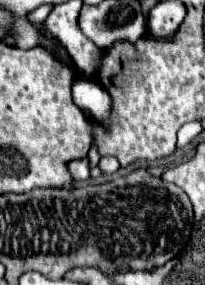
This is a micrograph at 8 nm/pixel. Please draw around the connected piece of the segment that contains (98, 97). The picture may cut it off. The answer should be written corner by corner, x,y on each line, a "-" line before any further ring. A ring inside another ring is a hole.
77,82
73,86
73,100
83,110
89,110
93,116
105,118
109,112
109,94
103,90
103,86
95,82

